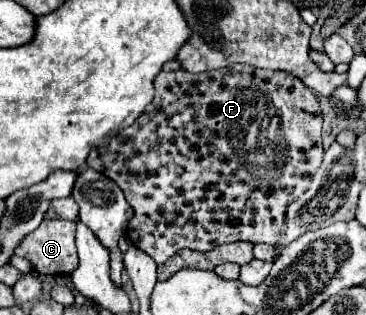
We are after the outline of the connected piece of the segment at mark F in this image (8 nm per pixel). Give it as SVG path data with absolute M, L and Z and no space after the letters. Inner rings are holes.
M236 64L228 66L222 70L212 70L212 72L202 72L202 74L190 74L186 70L178 72L160 72L156 76L156 98L152 100L152 106L140 114L140 118L128 126L126 130L120 130L116 138L108 146L102 146L100 150L92 150L88 156L88 166L94 170L100 170L102 174L108 174L122 190L124 196L128 198L128 204L134 208L134 218L126 230L126 236L130 244L136 248L144 250L148 256L152 256L158 264L164 264L170 260L176 252L188 248L188 250L198 250L198 252L208 252L220 244L230 244L230 242L264 242L276 246L276 238L280 236L280 230L284 228L284 210L288 202L292 202L296 196L304 194L308 190L312 174L320 168L322 162L322 108L312 90L300 82L290 72L282 70L256 70L248 64Z

